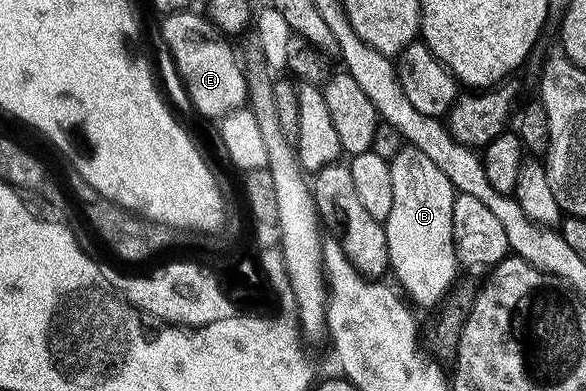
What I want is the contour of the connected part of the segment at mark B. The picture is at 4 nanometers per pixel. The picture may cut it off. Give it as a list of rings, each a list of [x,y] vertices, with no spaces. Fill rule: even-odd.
[[[404,146],[390,161],[392,210],[384,221],[390,272],[402,283],[401,291],[415,305],[437,309],[455,287],[460,265],[452,238],[452,206],[456,189],[444,173],[418,148]]]

